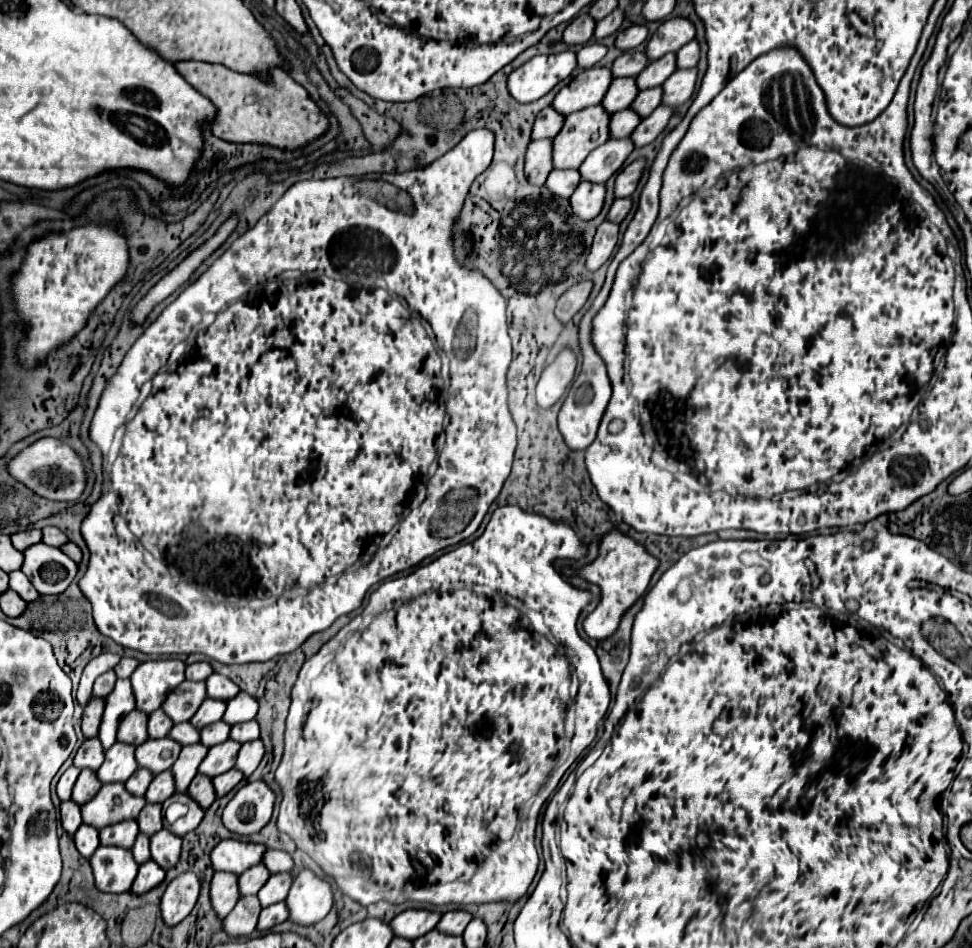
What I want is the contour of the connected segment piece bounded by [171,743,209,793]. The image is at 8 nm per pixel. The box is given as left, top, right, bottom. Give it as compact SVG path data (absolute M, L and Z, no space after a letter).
M195 743L195 745L187 745L183 747L179 759L175 761L175 765L171 767L173 775L175 775L175 787L177 787L177 793L183 793L187 791L189 783L193 781L193 777L197 775L197 769L203 761L203 757L207 755L209 747L205 747L203 743Z

